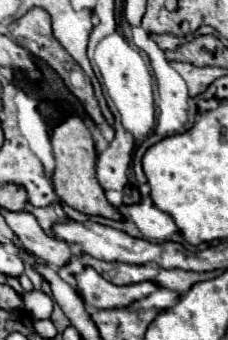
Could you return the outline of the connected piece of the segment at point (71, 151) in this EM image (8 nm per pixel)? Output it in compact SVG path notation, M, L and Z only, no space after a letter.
M68 117L62 125L58 125L52 133L52 147L54 147L54 157L56 157L56 169L54 169L52 183L54 183L56 195L60 197L60 201L86 215L102 215L108 219L122 221L124 217L114 205L108 203L104 189L96 181L98 155L94 149L94 139L88 127L84 125L84 121L80 117Z

